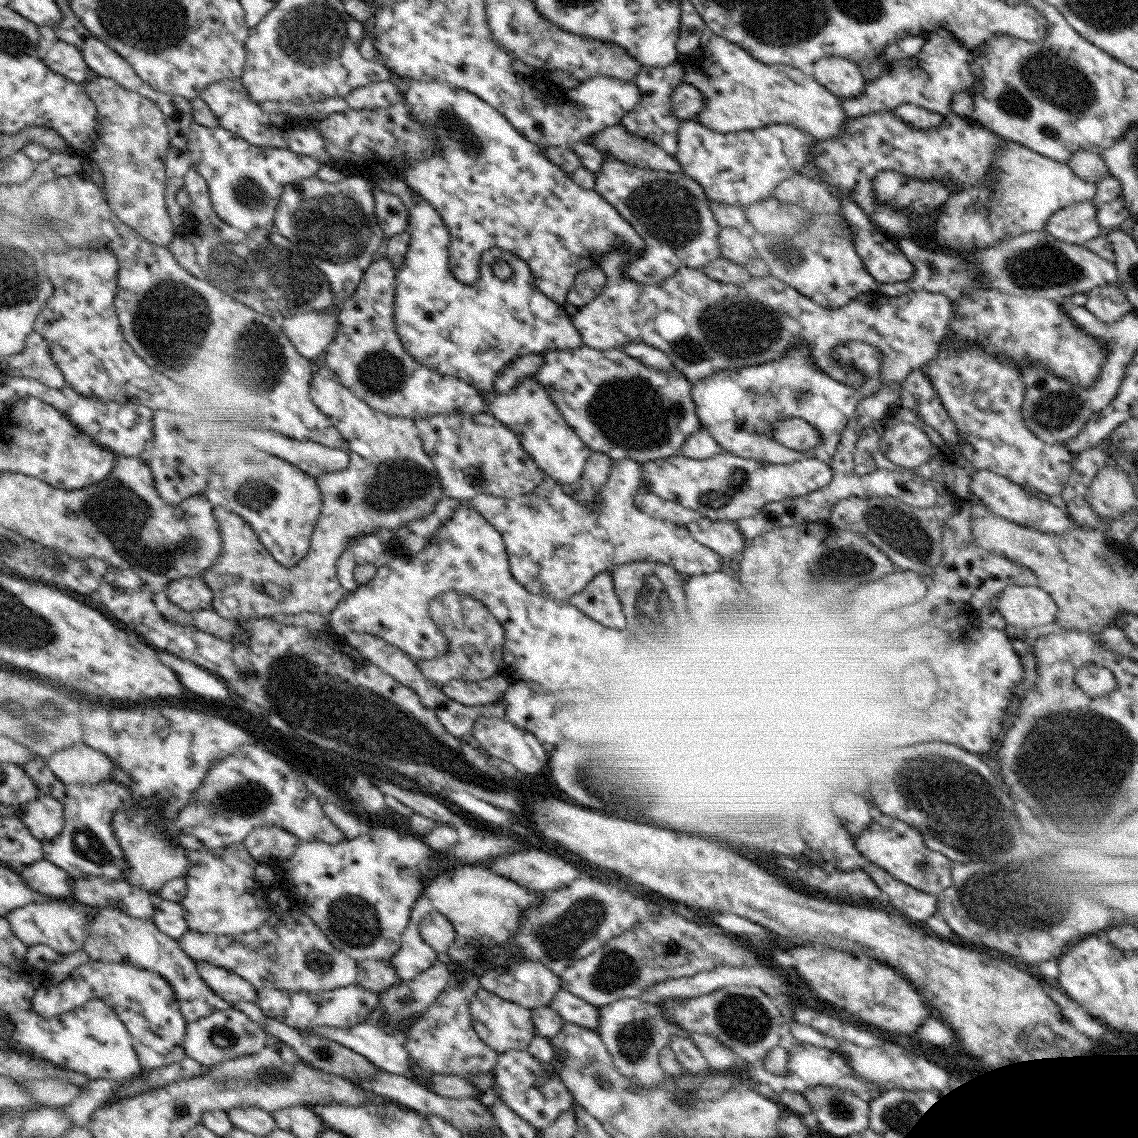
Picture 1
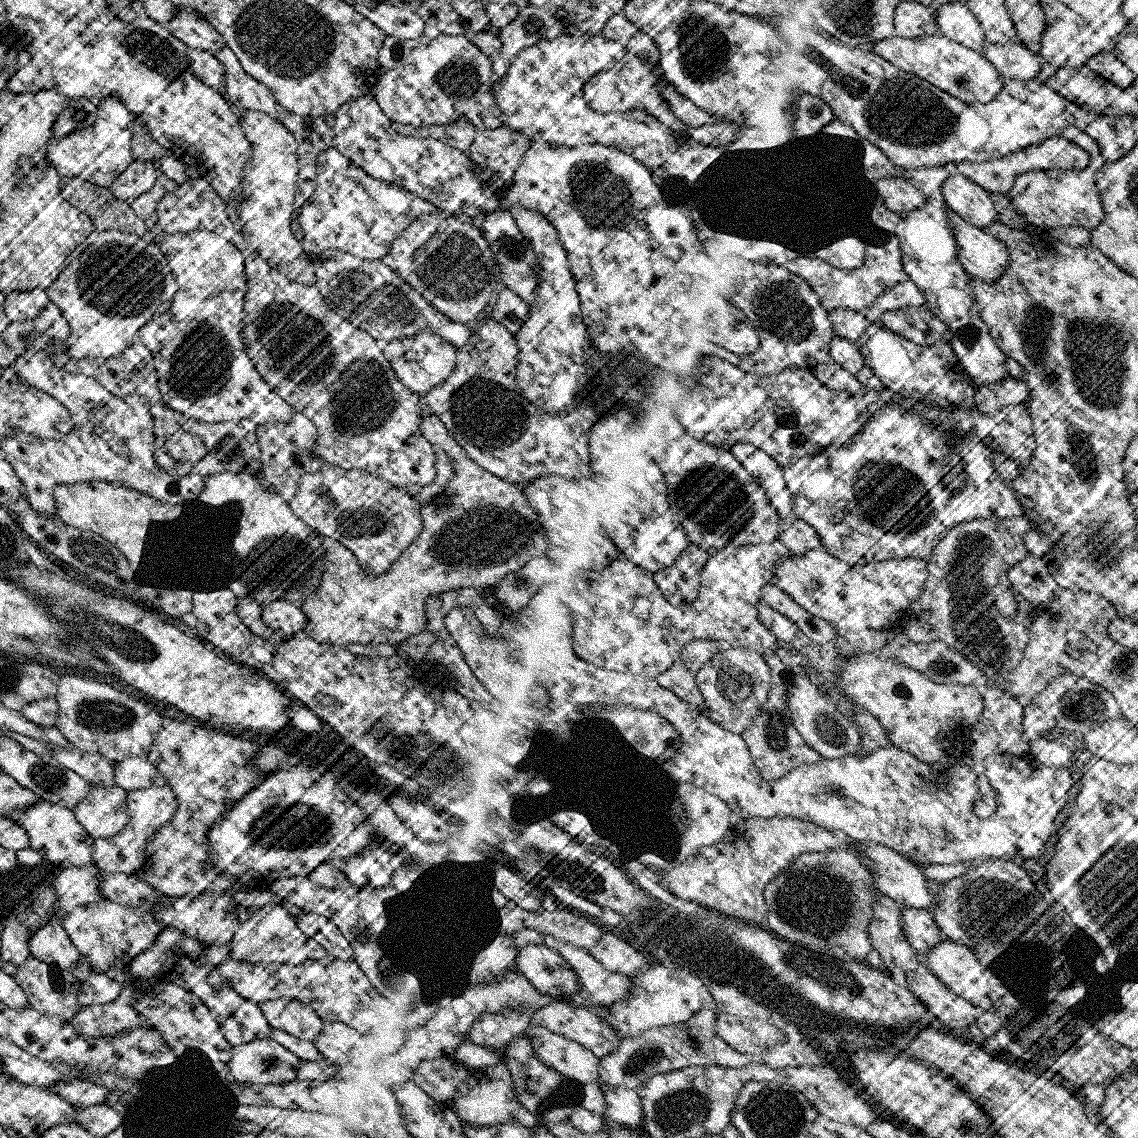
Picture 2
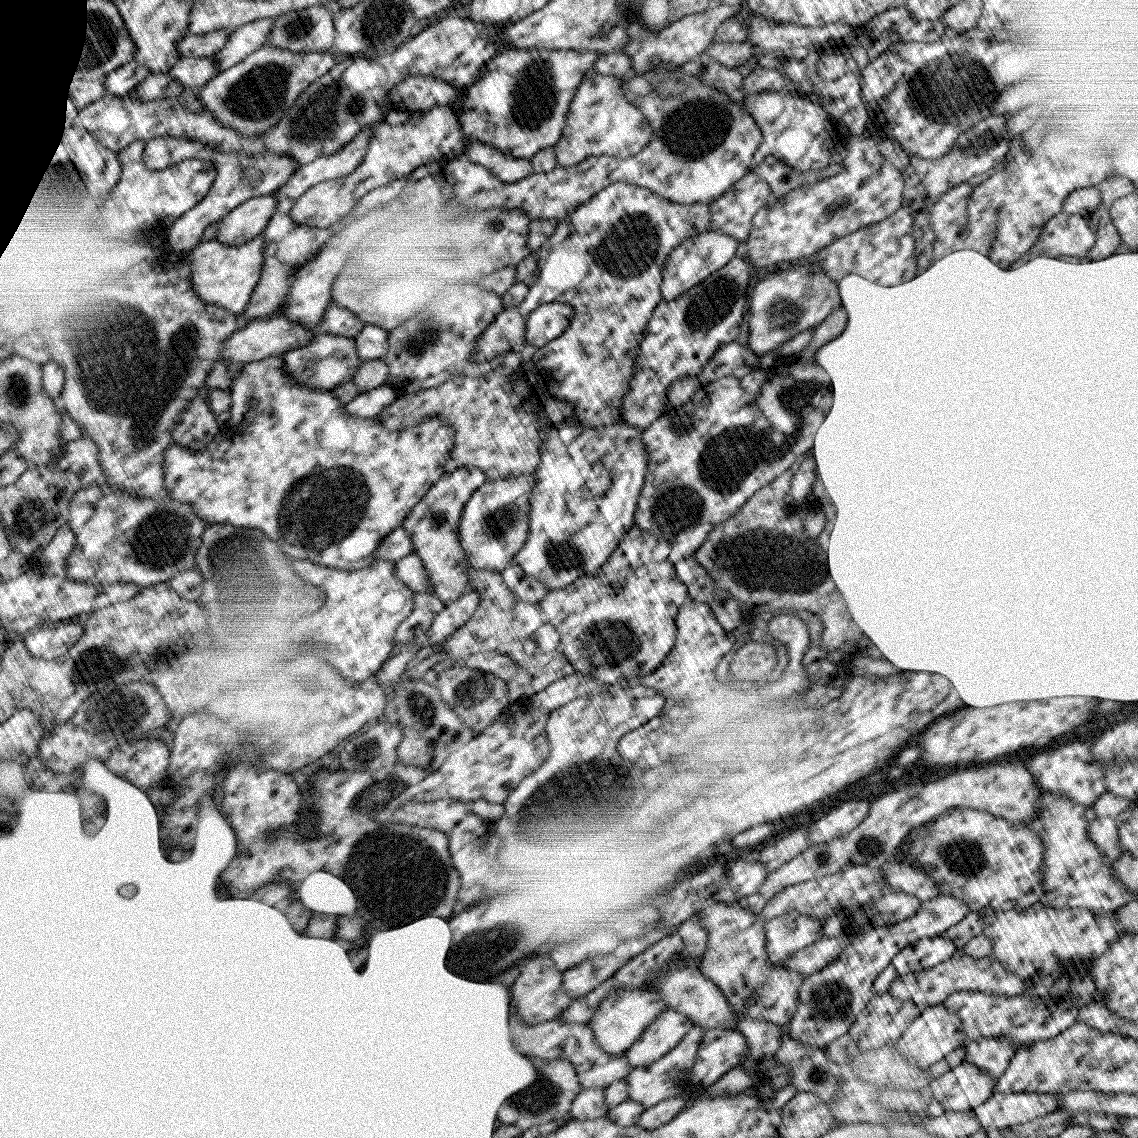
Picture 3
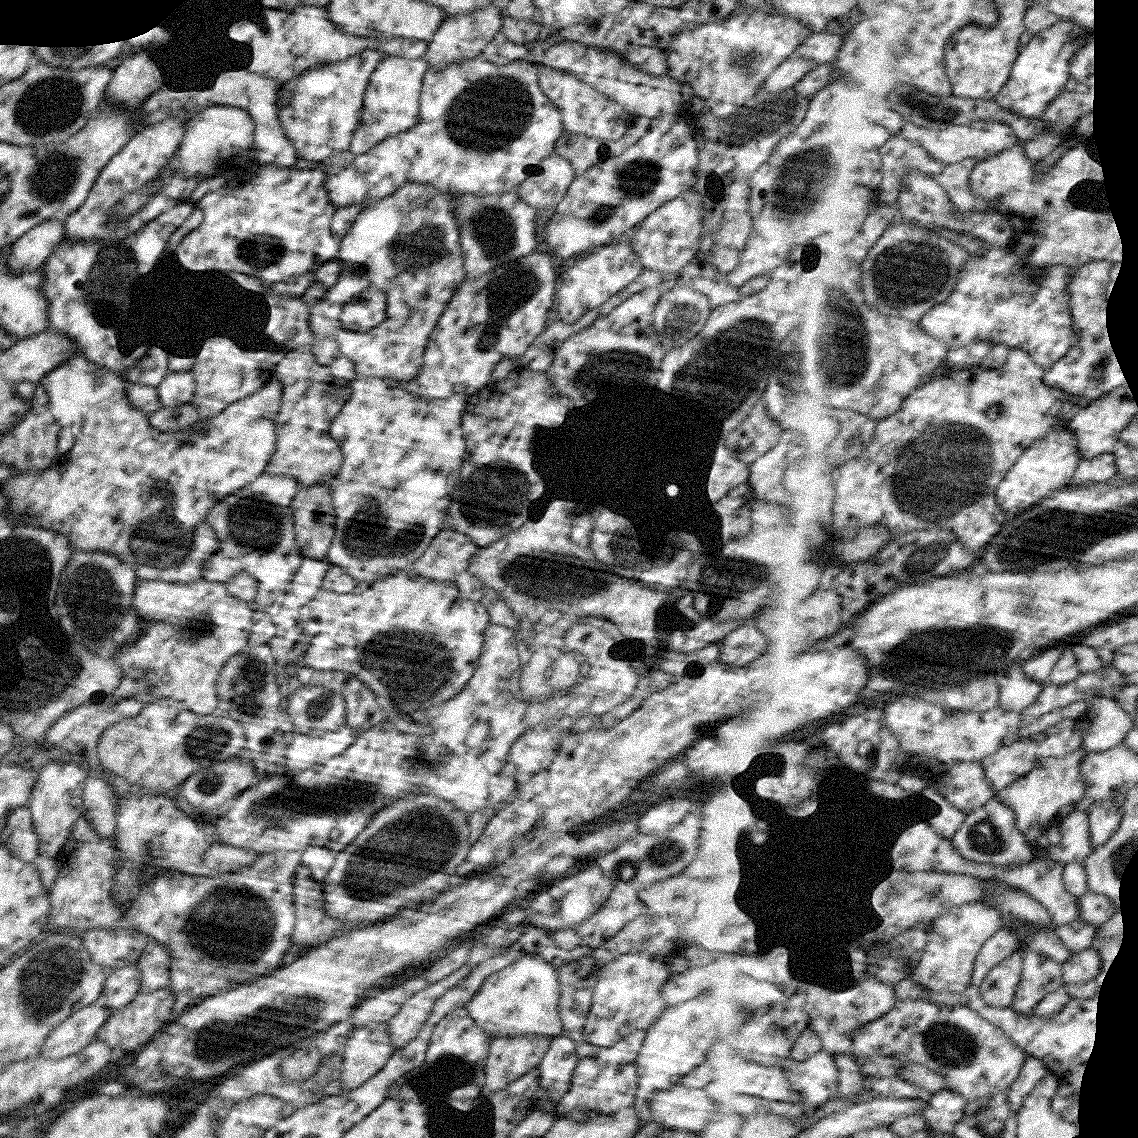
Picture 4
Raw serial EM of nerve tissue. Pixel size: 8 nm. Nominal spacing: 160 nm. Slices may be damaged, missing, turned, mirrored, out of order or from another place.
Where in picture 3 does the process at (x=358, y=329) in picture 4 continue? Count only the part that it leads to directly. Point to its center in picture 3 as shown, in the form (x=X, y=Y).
(x=550, y=321)

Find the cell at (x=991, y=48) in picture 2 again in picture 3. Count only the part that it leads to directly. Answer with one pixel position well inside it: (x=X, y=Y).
(x=191, y=72)

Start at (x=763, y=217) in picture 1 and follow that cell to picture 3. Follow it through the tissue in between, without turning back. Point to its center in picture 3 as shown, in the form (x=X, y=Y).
(x=263, y=339)

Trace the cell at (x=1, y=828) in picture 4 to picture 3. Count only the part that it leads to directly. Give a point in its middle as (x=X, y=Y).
(x=146, y=763)

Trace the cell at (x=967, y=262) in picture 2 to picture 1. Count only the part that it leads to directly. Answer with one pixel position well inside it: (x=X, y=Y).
(x=737, y=94)

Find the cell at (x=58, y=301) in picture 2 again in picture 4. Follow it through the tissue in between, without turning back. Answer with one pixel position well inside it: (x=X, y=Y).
(x=910, y=269)

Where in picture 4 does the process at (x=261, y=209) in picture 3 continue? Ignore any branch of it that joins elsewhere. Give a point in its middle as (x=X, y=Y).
(x=30, y=253)

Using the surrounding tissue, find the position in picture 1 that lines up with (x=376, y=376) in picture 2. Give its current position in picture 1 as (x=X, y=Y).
(x=270, y=343)

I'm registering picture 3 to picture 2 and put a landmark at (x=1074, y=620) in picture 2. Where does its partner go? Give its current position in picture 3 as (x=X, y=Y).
(x=138, y=625)

